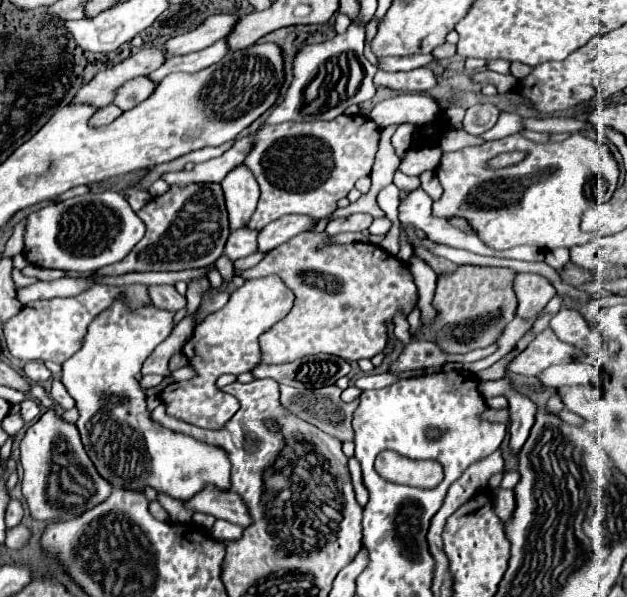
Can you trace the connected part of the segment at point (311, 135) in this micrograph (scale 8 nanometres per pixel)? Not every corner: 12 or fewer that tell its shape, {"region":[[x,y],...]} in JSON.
{"region":[[362,114],[264,126],[244,162],[262,192],[248,226],[318,220],[372,174]]}

